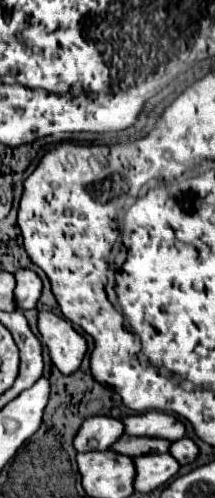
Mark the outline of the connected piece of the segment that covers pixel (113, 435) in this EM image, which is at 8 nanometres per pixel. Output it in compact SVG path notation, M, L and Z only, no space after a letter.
M92 416L84 420L74 438L74 448L78 452L90 450L108 450L124 434L122 420L112 416Z

